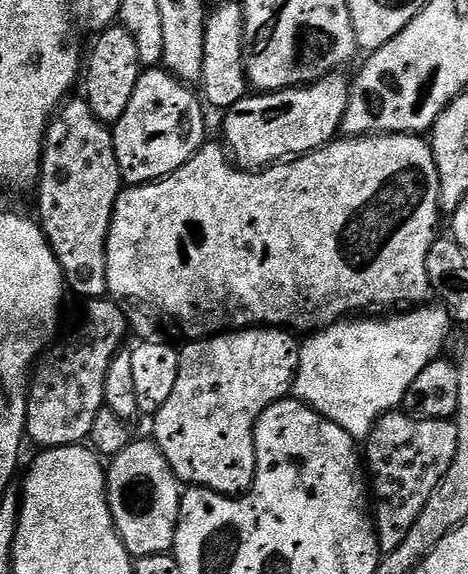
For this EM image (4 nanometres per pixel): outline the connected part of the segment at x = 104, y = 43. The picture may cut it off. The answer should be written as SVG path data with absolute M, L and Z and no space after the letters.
M119 26L105 28L95 39L96 45L93 46L92 53L86 56L86 71L82 76L82 84L84 80L82 96L87 100L90 110L94 110L94 114L103 124L115 126L118 118L126 114L126 106L130 106L134 86L138 86L138 78L142 71L138 46L134 43L134 38L130 38L130 30Z

